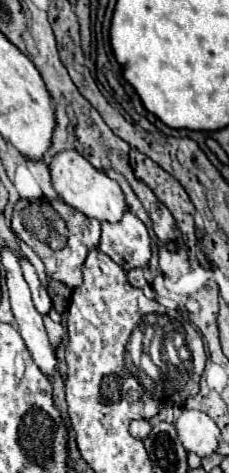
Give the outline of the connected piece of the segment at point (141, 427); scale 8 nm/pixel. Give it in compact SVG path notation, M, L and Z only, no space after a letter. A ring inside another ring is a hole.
M132 421L130 423L130 435L136 439L146 439L150 433L150 423L148 421Z

